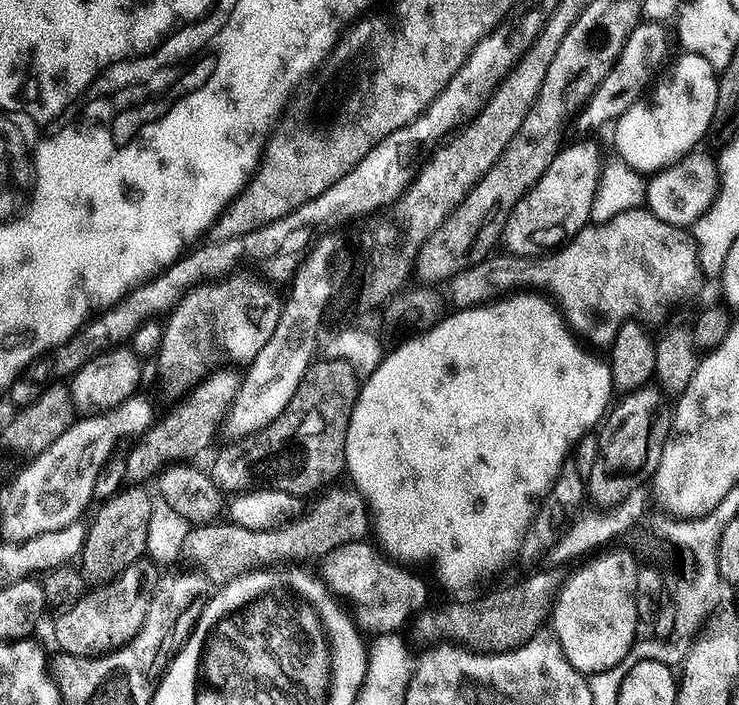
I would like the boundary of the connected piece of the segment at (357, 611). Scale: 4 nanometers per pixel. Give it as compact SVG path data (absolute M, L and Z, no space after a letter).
M368 542L338 546L338 550L319 561L318 568L318 576L332 596L348 600L347 607L364 634L399 633L416 610L429 603L423 578L415 576L411 567L393 562L379 547L371 548Z

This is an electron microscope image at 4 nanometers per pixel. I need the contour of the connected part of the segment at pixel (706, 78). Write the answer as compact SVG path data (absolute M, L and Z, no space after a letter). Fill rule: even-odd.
M685 51L681 55L673 62L672 69L668 73L665 71L651 85L647 95L635 100L614 122L616 133L613 134L612 140L616 143L615 155L638 173L655 174L660 169L669 168L674 162L681 160L685 154L699 145L696 144L699 140L703 141L707 137L708 127L714 118L718 102L718 72L696 53Z

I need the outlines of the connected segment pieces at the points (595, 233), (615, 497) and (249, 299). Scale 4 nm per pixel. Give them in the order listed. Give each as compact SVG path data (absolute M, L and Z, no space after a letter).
M647 207L631 208L601 224L589 223L567 244L543 256L487 256L482 262L464 268L453 276L446 292L451 303L456 303L455 307L462 309L493 303L517 290L543 290L550 294L564 315L564 321L581 341L589 345L608 346L627 320L643 322L648 326L660 324L671 314L672 308L686 303L699 290L702 273L700 250L697 241L692 241L690 233L670 222L664 222L649 212Z
M645 386L638 391L623 395L609 411L601 430L599 431L599 454L595 459L594 467L586 478L586 492L595 503L595 507L609 510L617 507L632 493L639 491L656 472L661 462L665 440L672 428L672 408L667 404L665 393L654 386Z
M232 274L227 278L221 279L219 282L205 282L196 288L192 288L186 295L183 296L176 307L171 312L167 313L166 319L163 321L164 333L160 339L160 351L156 353L154 360L159 365L158 377L158 392L164 396L169 396L172 402L180 402L201 383L209 375L210 369L208 364L241 364L247 366L252 363L254 358L258 358L258 350L262 350L262 346L266 346L266 341L269 340L270 334L274 334L274 326L278 326L278 318L280 317L280 310L282 307L281 297L276 297L266 285L265 281L260 280L247 280L246 277L240 276L241 274Z

